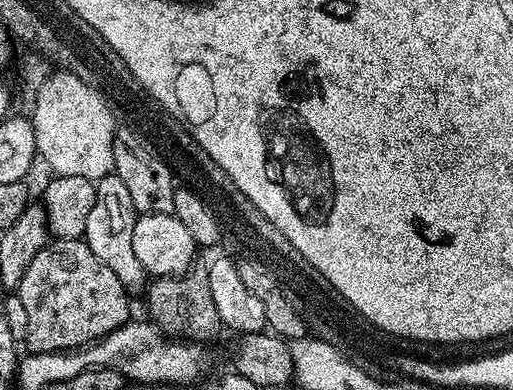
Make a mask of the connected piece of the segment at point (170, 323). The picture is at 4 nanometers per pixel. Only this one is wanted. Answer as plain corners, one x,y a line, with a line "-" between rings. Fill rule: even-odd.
192,265
186,274
170,274
167,278
155,278
146,287
145,295
147,294
147,302
151,305
150,321
172,338
207,340
203,338
217,337
223,326
221,316
217,316
217,308
213,304
207,266
199,265

